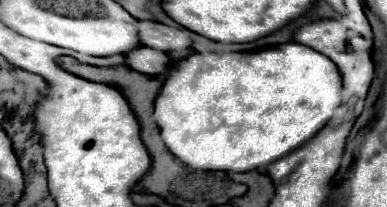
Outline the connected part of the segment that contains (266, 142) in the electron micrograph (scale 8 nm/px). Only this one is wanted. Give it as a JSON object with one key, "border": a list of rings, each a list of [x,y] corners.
{"border":[[[286,42],[286,44],[278,44],[274,48],[266,48],[266,50],[258,50],[258,52],[226,52],[226,54],[216,54],[216,52],[194,52],[186,58],[182,58],[180,62],[172,64],[168,68],[166,80],[158,92],[158,98],[154,100],[154,122],[158,122],[160,128],[160,138],[162,142],[168,146],[168,150],[180,158],[186,166],[196,168],[196,170],[224,170],[224,172],[248,172],[254,168],[262,168],[268,166],[270,162],[282,158],[284,154],[288,154],[290,150],[296,150],[300,144],[304,144],[308,138],[312,138],[336,112],[336,108],[342,102],[342,76],[338,72],[338,68],[334,66],[334,62],[330,58],[326,58],[324,54],[306,48],[302,44],[296,42]]]}

